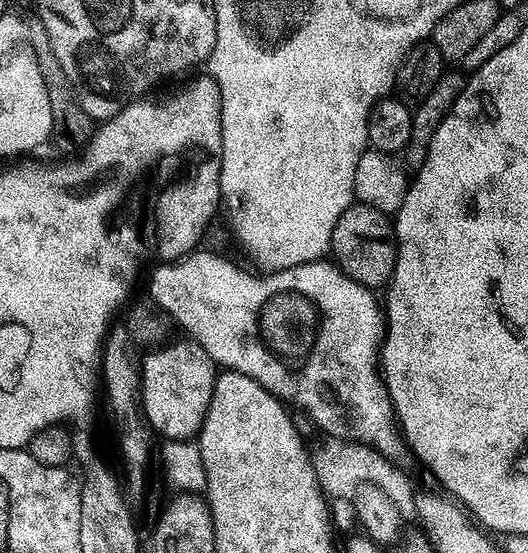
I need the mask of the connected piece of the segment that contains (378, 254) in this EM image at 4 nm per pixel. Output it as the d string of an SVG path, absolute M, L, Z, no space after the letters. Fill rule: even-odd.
M353 202L345 214L337 218L337 226L333 226L330 255L334 263L346 276L353 278L353 282L364 284L366 288L379 290L390 281L395 269L396 251L393 224L388 213L368 204Z

